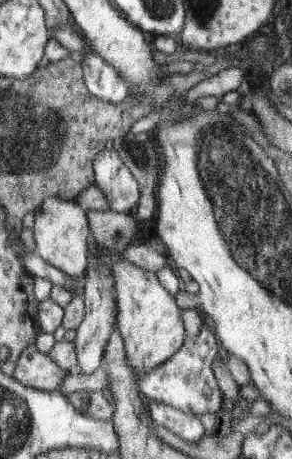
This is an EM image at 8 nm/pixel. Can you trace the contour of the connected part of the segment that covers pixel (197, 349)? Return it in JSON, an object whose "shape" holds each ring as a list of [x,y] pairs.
{"shape":[[[196,308],[202,319],[200,333],[193,337],[186,337],[185,345],[174,353],[168,361],[158,365],[150,373],[142,375],[136,373],[138,385],[144,396],[148,399],[156,400],[160,403],[175,407],[184,413],[191,413],[195,416],[204,415],[204,413],[218,413],[222,408],[222,393],[216,385],[214,371],[212,371],[212,361],[218,354],[218,339],[214,330],[206,324],[204,308]]]}

